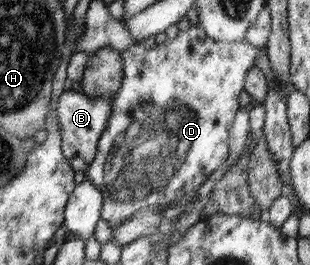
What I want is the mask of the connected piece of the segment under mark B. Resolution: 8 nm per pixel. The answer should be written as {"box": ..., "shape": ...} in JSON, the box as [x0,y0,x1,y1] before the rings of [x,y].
{"box":[54,90,113,172],"shape":[[[62,90],[56,100],[54,115],[58,129],[62,133],[62,149],[70,158],[76,171],[87,172],[89,164],[95,160],[97,144],[107,126],[110,114],[113,113],[113,97],[89,97],[74,90]]]}

